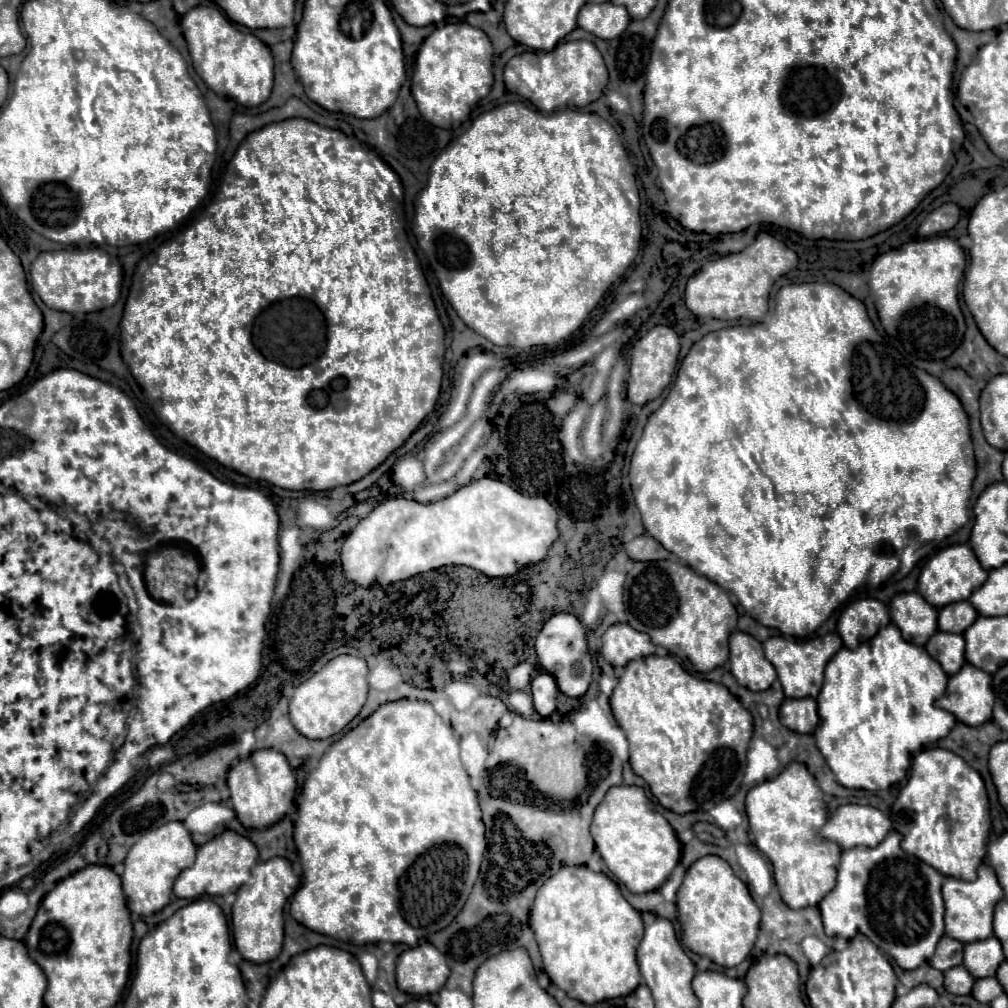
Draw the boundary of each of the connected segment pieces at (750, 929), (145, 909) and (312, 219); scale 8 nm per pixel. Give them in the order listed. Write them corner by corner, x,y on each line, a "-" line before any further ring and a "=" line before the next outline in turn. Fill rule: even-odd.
703,856
689,866
685,880
677,892
677,910
679,910
679,922
683,926
683,944
687,948
691,948
693,952
709,956
713,962
717,962
725,968
741,964
747,958
747,954
751,952
758,935
761,914
759,914
759,908
753,902
747,886
733,874
731,866
723,858
=
169,822
163,824
161,828
146,830
141,840
133,844
133,848
127,852
125,872
121,876
129,910
141,916
151,916
159,912
163,906
167,906
171,900
175,878
179,876
181,870
189,868
193,860
195,860
195,844
183,822
=
303,118
273,122
251,132
241,142
239,154
227,164
225,173
233,174
223,179
215,194
215,202
203,210
197,222
179,230
171,240
162,244
153,258
139,262
121,318
121,358
145,390
155,414
159,412
161,422
225,468
253,480
271,482
285,490
319,492
365,478
383,464
389,454
405,444
423,418
435,408
441,390
445,332
415,250
403,228
403,187
396,172
368,149
357,138
347,136
341,130
325,128
-
255,196
261,200
261,216
257,214
259,202
-
313,392
315,408
309,404
309,394

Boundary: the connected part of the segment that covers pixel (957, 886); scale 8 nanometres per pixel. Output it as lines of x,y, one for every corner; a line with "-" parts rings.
981,864
979,876
973,882
945,878
943,882
943,900
945,900
945,932
961,942
969,940
985,940
993,934
993,912
995,904
1003,898
1001,884
997,884
997,876
991,866

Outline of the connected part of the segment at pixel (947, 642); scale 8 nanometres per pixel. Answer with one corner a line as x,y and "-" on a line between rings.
935,632
925,644
925,650
941,664
949,676
959,672
965,664
965,638
961,634

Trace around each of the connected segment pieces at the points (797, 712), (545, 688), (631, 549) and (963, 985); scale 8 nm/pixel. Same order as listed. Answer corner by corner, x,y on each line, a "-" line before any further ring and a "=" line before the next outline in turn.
801,698
801,700
785,700
779,710
781,724
787,726
789,730
801,732
801,734
811,734
817,724
817,702
813,698
=
539,672
531,682
531,690
533,690
533,700
535,700
535,710
543,718
553,714
557,706
557,694
559,694
559,688
553,676
549,676
547,672
=
643,534
639,538
633,538
625,544
625,552
631,560
639,562
651,562
651,560
665,560
669,558
669,552
649,534
=
965,966
949,968
949,972
945,972
945,990
951,994
971,994
973,982
975,980
965,972

